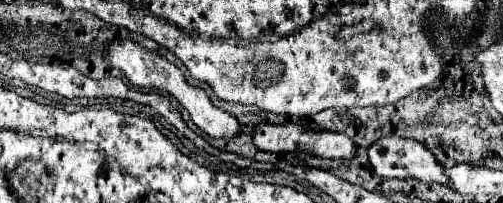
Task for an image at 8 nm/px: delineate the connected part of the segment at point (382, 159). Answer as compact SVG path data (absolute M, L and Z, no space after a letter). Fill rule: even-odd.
M386 135L368 147L368 159L372 169L380 177L416 177L426 183L446 183L442 165L434 155L418 141Z

